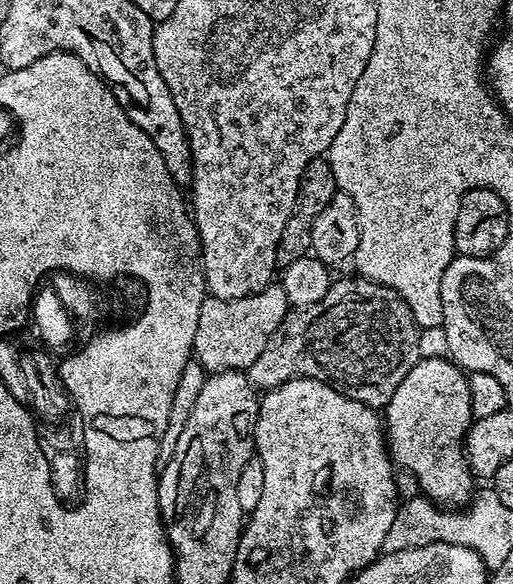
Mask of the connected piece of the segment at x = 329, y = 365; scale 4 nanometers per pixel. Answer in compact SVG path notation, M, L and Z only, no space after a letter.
M362 275L334 280L327 295L306 309L293 309L285 314L283 323L267 339L263 355L251 363L247 376L253 388L268 391L290 381L293 377L313 377L364 405L384 407L388 405L395 387L403 383L411 364L409 348L417 341L419 330L413 312L407 302L391 287L369 281Z

